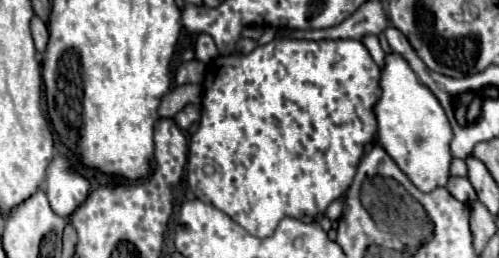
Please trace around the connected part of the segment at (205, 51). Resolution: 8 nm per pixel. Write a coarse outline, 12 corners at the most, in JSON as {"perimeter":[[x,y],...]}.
{"perimeter":[[201,33],[195,55],[203,63],[217,57],[213,37]]}

